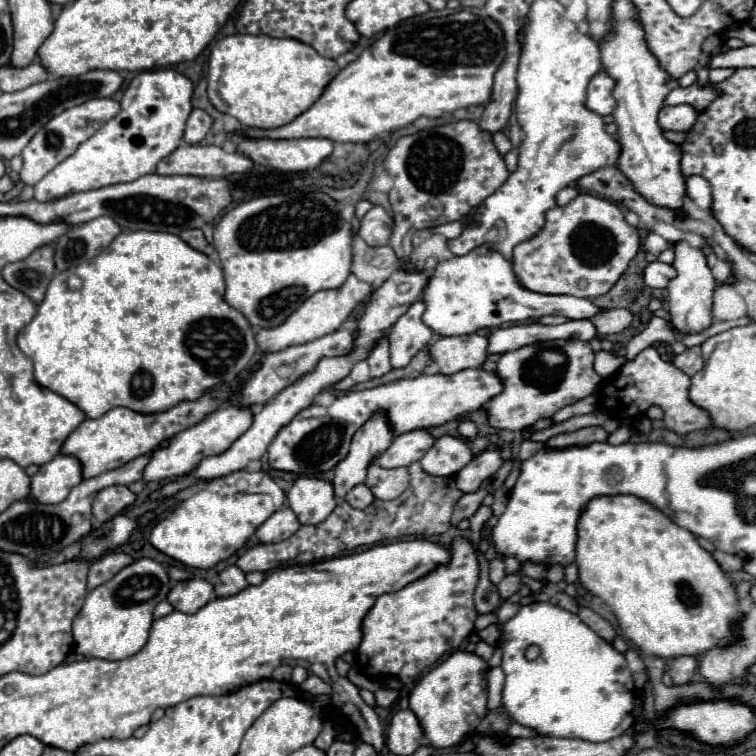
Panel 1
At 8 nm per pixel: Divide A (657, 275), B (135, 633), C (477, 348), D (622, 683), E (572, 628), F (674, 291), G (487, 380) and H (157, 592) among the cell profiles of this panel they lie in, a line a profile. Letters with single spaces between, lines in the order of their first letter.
A
B H
C
D E
F
G

